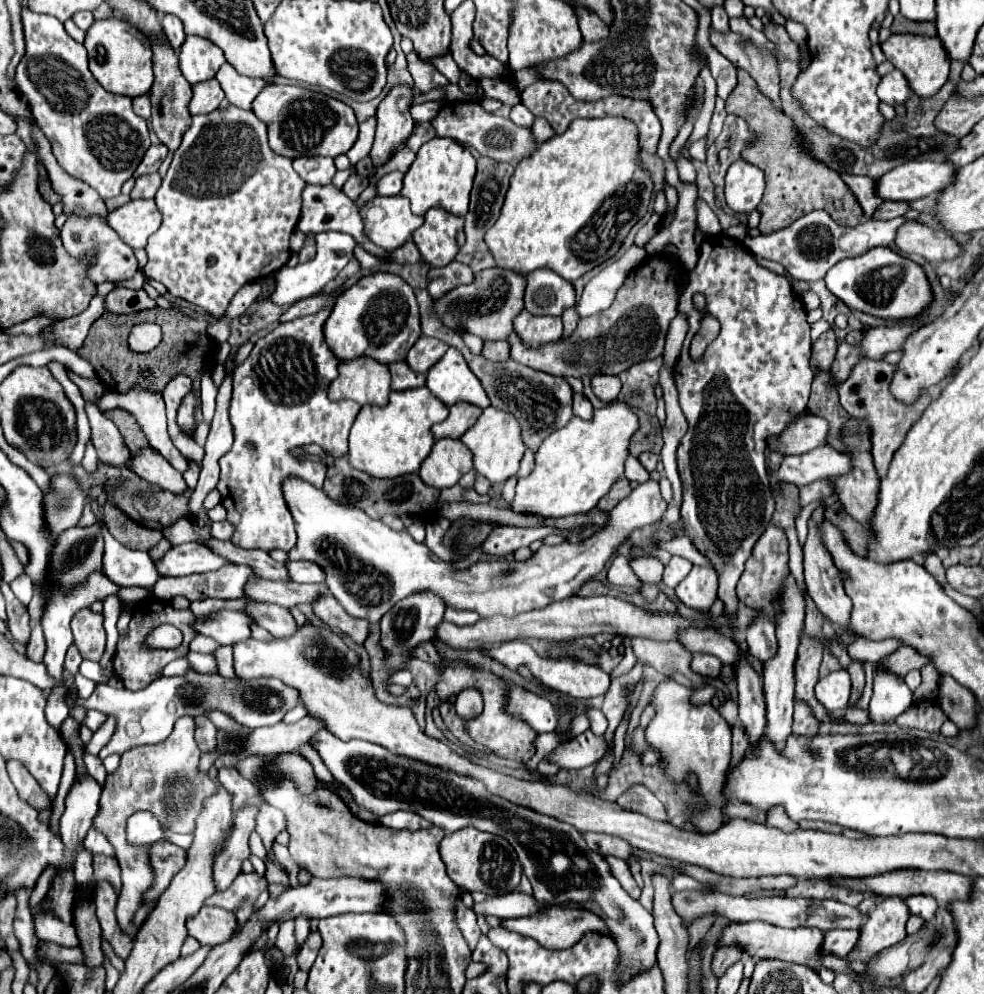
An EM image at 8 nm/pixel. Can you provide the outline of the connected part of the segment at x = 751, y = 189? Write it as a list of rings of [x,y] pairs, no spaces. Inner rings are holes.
[[[739,159],[733,163],[725,177],[725,203],[735,213],[751,213],[757,209],[765,189],[763,171]]]

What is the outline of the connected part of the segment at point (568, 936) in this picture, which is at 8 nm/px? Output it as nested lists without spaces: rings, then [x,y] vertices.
[[[553,907],[553,911],[541,911],[541,915],[531,915],[525,919],[507,919],[505,927],[533,937],[545,949],[567,949],[589,931],[613,937],[609,927],[595,913],[561,911],[561,907]]]

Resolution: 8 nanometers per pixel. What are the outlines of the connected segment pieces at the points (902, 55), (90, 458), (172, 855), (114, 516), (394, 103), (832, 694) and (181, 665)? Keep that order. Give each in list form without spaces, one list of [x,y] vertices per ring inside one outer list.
[[[891,35],[881,45],[887,61],[893,63],[895,69],[899,69],[905,79],[909,81],[909,87],[919,97],[931,97],[937,93],[937,89],[943,87],[949,75],[949,55],[941,43],[941,39],[927,37],[927,35]]]
[[[89,441],[87,443],[87,449],[85,449],[85,457],[83,457],[83,467],[85,467],[85,471],[95,471],[97,469],[97,461],[99,461],[99,457],[97,457],[97,449],[93,447],[93,441]]]
[[[161,841],[151,847],[151,859],[155,867],[155,881],[153,887],[145,893],[143,903],[153,903],[155,899],[159,899],[159,895],[165,891],[165,887],[171,883],[173,875],[177,873],[177,865],[185,865],[187,853],[185,849],[173,843]]]
[[[105,503],[101,507],[101,517],[109,529],[109,533],[125,547],[129,549],[139,549],[139,551],[149,551],[153,549],[161,539],[161,531],[153,531],[153,529],[145,529],[137,523],[133,523],[131,519],[127,519],[125,513],[121,513],[119,509],[115,509],[111,503]]]
[[[397,85],[379,103],[377,133],[375,133],[375,143],[371,149],[371,159],[375,167],[385,165],[393,149],[409,137],[413,129],[413,117],[409,113],[413,105],[413,97],[415,97],[413,87]]]
[[[833,671],[827,677],[819,679],[819,683],[815,685],[817,701],[829,711],[847,707],[849,695],[851,695],[851,679],[847,671]]]
[[[185,657],[183,659],[177,659],[177,661],[173,661],[173,663],[169,663],[169,665],[165,665],[163,669],[161,669],[161,677],[171,677],[171,675],[181,675],[183,671],[187,671],[189,669],[189,665],[185,663]]]

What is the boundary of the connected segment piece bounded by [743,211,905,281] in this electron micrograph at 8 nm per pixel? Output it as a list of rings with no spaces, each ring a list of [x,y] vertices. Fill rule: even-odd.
[[[811,211],[775,233],[759,235],[759,237],[747,235],[743,245],[755,257],[763,257],[763,259],[781,263],[793,279],[819,281],[841,259],[859,257],[879,245],[891,245],[895,239],[895,231],[901,223],[905,223],[903,217],[897,217],[891,221],[871,221],[869,219],[869,221],[861,221],[857,227],[841,227],[825,211]]]

